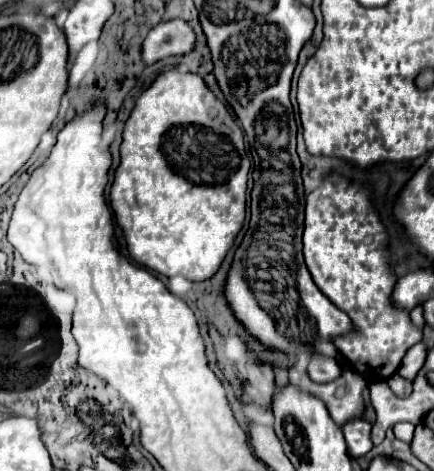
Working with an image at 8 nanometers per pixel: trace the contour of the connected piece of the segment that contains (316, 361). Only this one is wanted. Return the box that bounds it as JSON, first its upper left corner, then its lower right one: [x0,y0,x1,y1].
[309,355,341,383]

